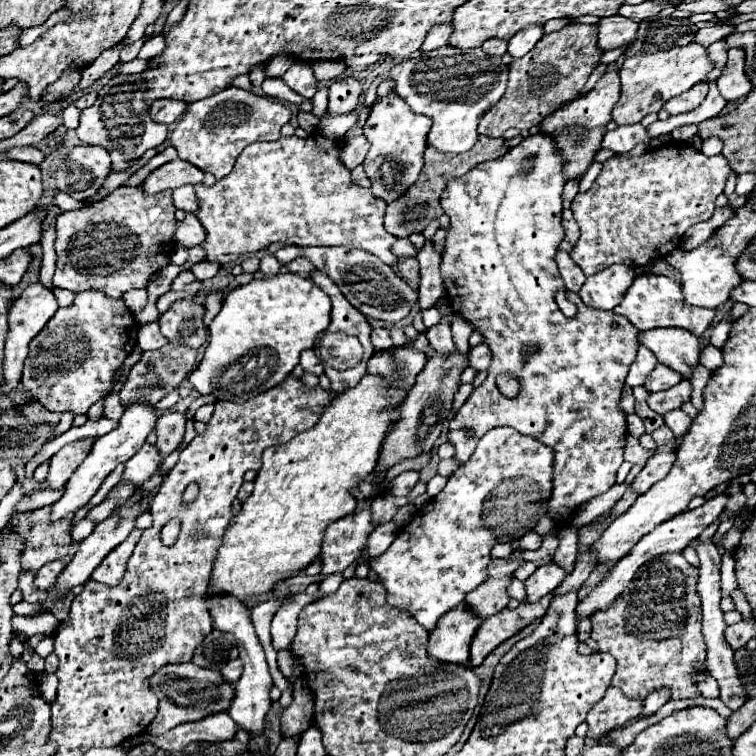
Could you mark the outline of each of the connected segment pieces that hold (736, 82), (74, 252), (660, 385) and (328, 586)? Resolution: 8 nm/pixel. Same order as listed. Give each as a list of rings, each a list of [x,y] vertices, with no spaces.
[[[729,49],[729,59],[723,67],[723,75],[717,79],[717,87],[725,101],[735,101],[751,91],[751,81],[745,77],[745,53],[743,49]]]
[[[117,187],[103,201],[81,207],[77,211],[63,211],[57,217],[57,269],[53,275],[53,285],[69,289],[73,293],[81,291],[103,291],[107,297],[119,299],[125,291],[135,287],[147,287],[149,279],[169,263],[173,251],[173,229],[177,227],[175,205],[171,201],[171,189],[163,193],[147,195],[143,187]]]
[[[657,365],[655,369],[653,369],[653,373],[647,377],[647,381],[645,381],[645,387],[647,387],[647,391],[663,391],[663,389],[667,389],[667,387],[673,387],[673,385],[677,385],[679,381],[681,381],[683,377],[679,375],[679,373],[675,373],[673,369],[669,369],[667,365]]]
[[[341,573],[329,575],[322,581],[322,597],[334,593],[338,589],[342,581],[343,577]]]

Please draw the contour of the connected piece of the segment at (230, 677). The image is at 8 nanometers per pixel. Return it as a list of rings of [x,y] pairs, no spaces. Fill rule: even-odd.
[[[235,659],[235,661],[231,661],[229,665],[225,665],[225,667],[221,669],[221,675],[223,675],[223,679],[225,679],[227,683],[231,681],[231,685],[235,685],[237,679],[241,677],[241,661]]]

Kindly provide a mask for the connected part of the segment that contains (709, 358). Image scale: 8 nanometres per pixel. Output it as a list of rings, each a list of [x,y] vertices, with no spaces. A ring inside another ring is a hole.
[[[707,345],[707,347],[703,349],[703,353],[701,353],[701,365],[703,365],[703,367],[707,367],[709,371],[715,371],[715,369],[721,367],[721,361],[723,361],[721,349],[717,349],[717,347],[713,347],[713,345]]]

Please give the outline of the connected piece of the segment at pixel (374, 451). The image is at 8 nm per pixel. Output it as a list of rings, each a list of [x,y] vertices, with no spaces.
[[[365,375],[357,387],[331,393],[329,405],[311,429],[297,433],[285,445],[273,445],[265,449],[263,465],[253,481],[255,489],[243,503],[239,515],[231,519],[223,535],[209,589],[229,589],[229,593],[233,593],[239,601],[247,601],[261,593],[269,593],[277,581],[307,567],[321,553],[327,525],[355,511],[357,499],[353,499],[355,495],[351,489],[357,487],[369,473],[373,473],[383,437],[391,427],[389,419],[405,395],[405,389],[391,387],[383,375]]]

